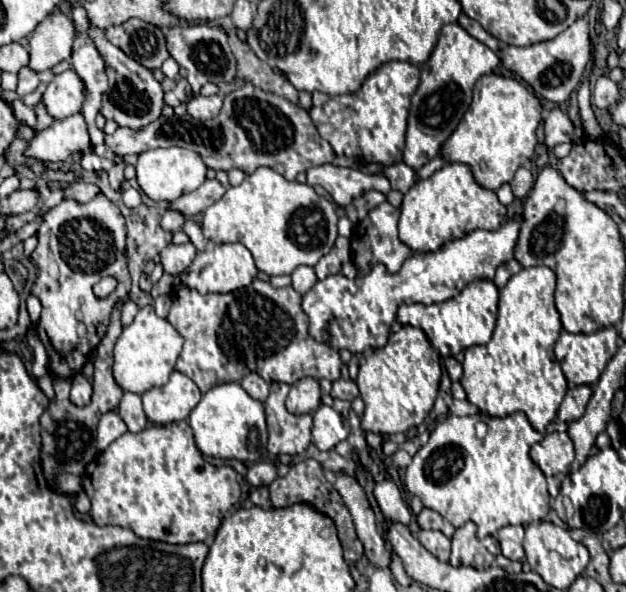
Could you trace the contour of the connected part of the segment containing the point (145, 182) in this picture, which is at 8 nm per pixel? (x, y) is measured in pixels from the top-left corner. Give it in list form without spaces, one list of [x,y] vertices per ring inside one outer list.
[[[154,148],[138,154],[136,178],[144,194],[150,196],[154,202],[172,202],[178,200],[184,192],[196,190],[206,180],[206,164],[196,152],[184,148]]]

